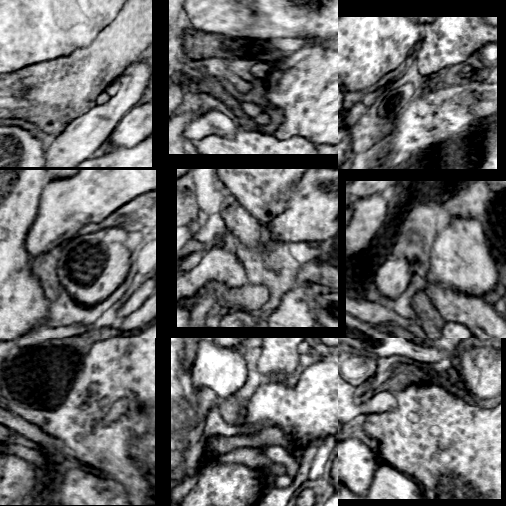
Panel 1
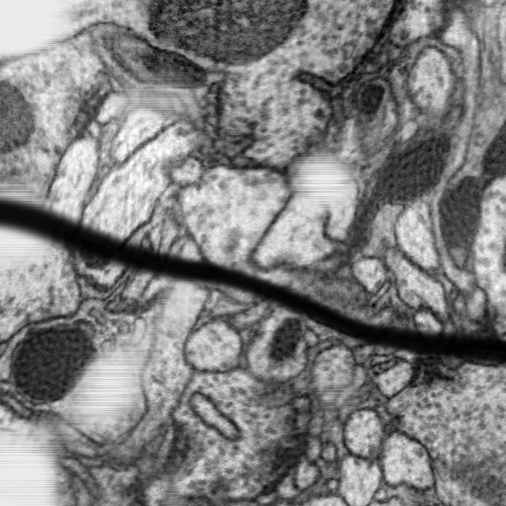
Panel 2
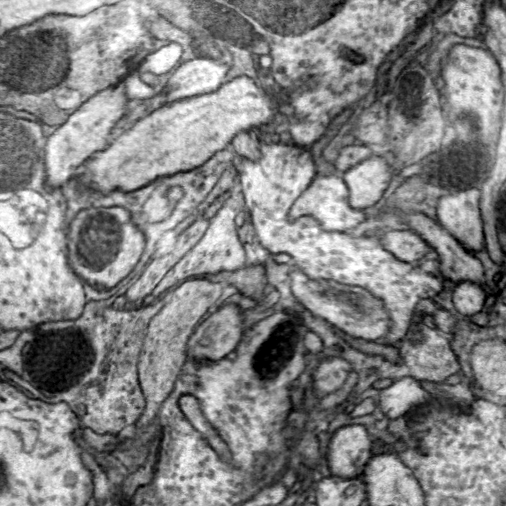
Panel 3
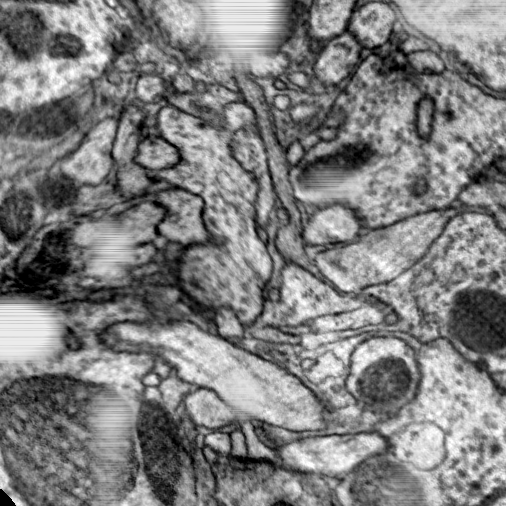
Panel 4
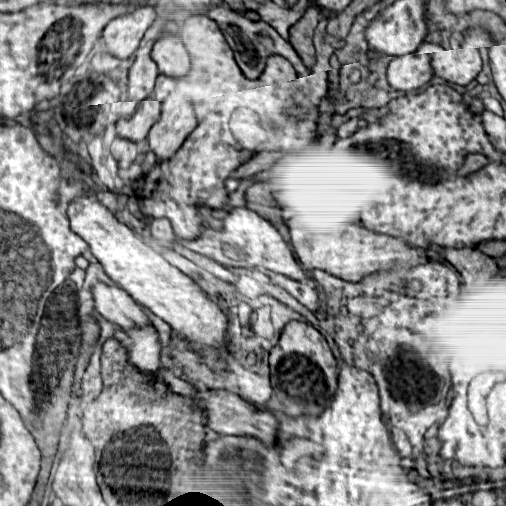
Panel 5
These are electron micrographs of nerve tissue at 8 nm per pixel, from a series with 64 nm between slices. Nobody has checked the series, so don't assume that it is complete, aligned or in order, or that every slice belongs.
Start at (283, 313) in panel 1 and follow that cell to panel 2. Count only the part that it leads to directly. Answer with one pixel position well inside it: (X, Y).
(254, 398)

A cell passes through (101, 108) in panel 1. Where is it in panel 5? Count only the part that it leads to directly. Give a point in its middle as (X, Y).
(229, 414)

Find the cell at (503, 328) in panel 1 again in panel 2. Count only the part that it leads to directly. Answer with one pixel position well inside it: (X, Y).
(413, 287)

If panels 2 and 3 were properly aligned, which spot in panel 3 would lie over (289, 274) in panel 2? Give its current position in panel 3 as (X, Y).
(309, 234)

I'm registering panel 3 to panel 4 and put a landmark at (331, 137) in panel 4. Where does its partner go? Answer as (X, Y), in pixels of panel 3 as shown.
(297, 388)

